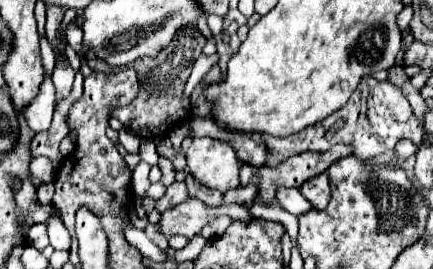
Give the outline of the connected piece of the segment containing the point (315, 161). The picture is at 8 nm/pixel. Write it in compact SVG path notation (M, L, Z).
M333 146L327 152L305 152L297 154L293 158L287 158L285 162L277 166L263 166L261 176L257 184L263 184L259 190L259 200L263 204L273 204L275 202L275 190L279 186L289 186L289 188L299 188L305 180L323 174L333 162L351 156L353 150L349 146Z

